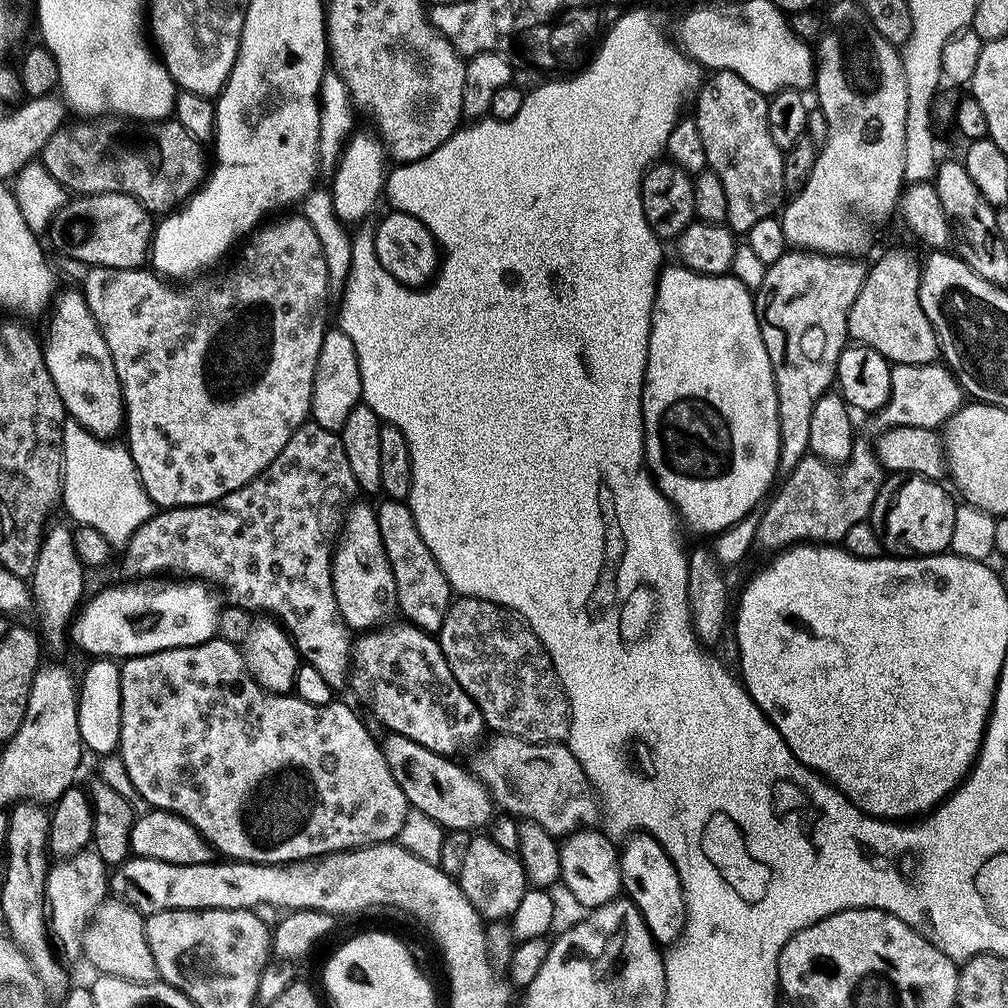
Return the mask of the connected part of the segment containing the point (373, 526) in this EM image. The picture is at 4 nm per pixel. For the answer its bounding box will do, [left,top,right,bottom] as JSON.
[332,507,397,634]

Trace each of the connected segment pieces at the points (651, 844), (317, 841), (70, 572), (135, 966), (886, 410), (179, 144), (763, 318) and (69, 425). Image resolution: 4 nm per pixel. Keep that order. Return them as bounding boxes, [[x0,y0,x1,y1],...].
[[619,834,686,946],[118,638,410,865],[30,524,86,652],[83,898,160,984],[874,363,965,429],[42,116,206,213],[754,250,866,477],[62,418,154,546]]

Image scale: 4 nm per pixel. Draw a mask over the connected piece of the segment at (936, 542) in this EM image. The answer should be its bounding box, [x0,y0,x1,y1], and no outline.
[870,475,957,558]

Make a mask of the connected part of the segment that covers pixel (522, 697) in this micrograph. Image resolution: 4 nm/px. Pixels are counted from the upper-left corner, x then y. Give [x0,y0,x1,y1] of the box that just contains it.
[438,596,572,744]

